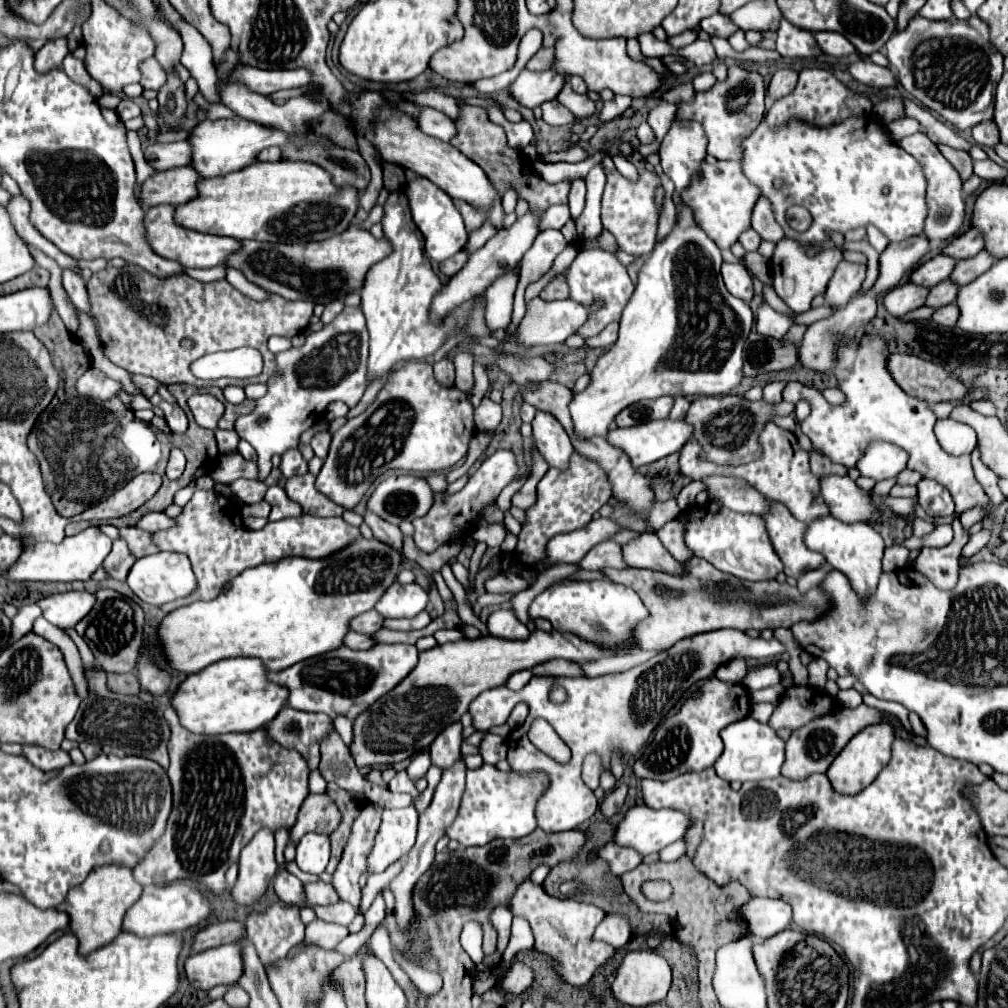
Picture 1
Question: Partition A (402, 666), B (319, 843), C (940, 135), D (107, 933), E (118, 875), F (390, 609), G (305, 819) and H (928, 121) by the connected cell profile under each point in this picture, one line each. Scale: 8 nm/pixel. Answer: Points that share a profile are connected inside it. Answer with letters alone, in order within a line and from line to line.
A
B
C H
D E
F
G

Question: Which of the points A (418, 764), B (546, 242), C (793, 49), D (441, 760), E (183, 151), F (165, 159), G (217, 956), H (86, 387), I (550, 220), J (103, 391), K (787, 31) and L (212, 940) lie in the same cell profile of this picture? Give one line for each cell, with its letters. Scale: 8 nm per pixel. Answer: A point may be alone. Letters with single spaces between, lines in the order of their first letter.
A
B
C K
D
E F
G
H J
I
L

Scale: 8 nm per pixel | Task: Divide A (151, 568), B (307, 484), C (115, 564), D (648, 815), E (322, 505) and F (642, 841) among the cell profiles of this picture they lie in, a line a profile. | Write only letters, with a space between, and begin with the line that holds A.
A
B E
C
D F

